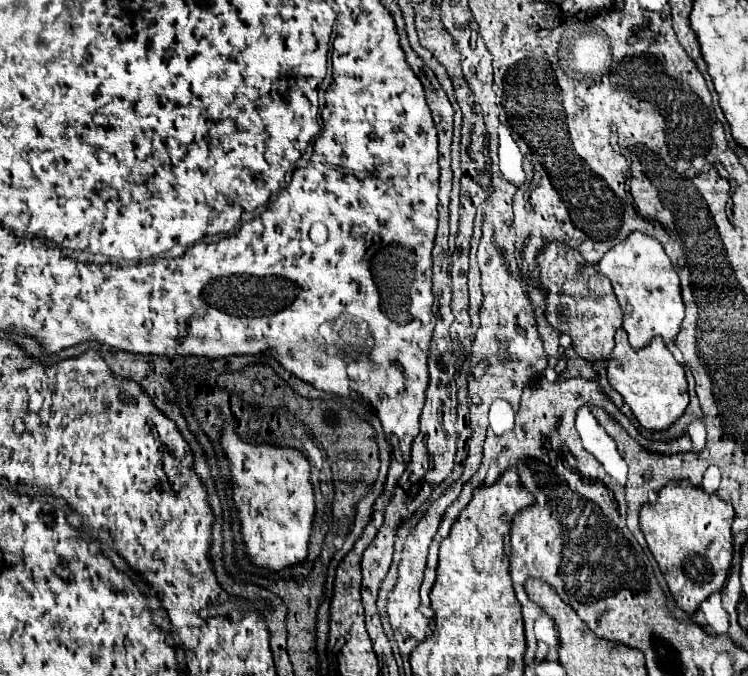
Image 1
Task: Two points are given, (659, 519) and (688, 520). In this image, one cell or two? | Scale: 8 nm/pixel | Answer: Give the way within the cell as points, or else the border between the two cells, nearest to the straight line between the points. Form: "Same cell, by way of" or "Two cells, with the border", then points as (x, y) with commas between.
Same cell, by way of (673, 521)

